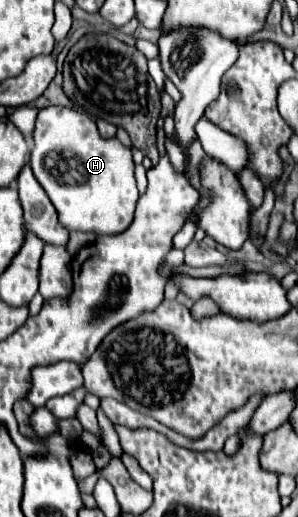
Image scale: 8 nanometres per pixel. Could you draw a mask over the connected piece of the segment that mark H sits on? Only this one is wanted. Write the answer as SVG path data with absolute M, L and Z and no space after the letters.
M64 106L40 110L30 166L68 230L118 234L130 226L138 200L132 152L118 138L102 138L88 112Z

